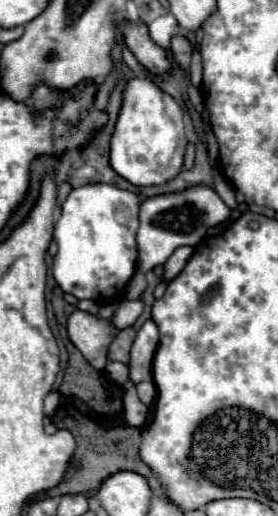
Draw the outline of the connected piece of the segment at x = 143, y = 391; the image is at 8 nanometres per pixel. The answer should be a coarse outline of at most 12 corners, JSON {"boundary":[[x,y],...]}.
{"boundary":[[152,381],[138,383],[138,397],[150,405],[156,397]]}

